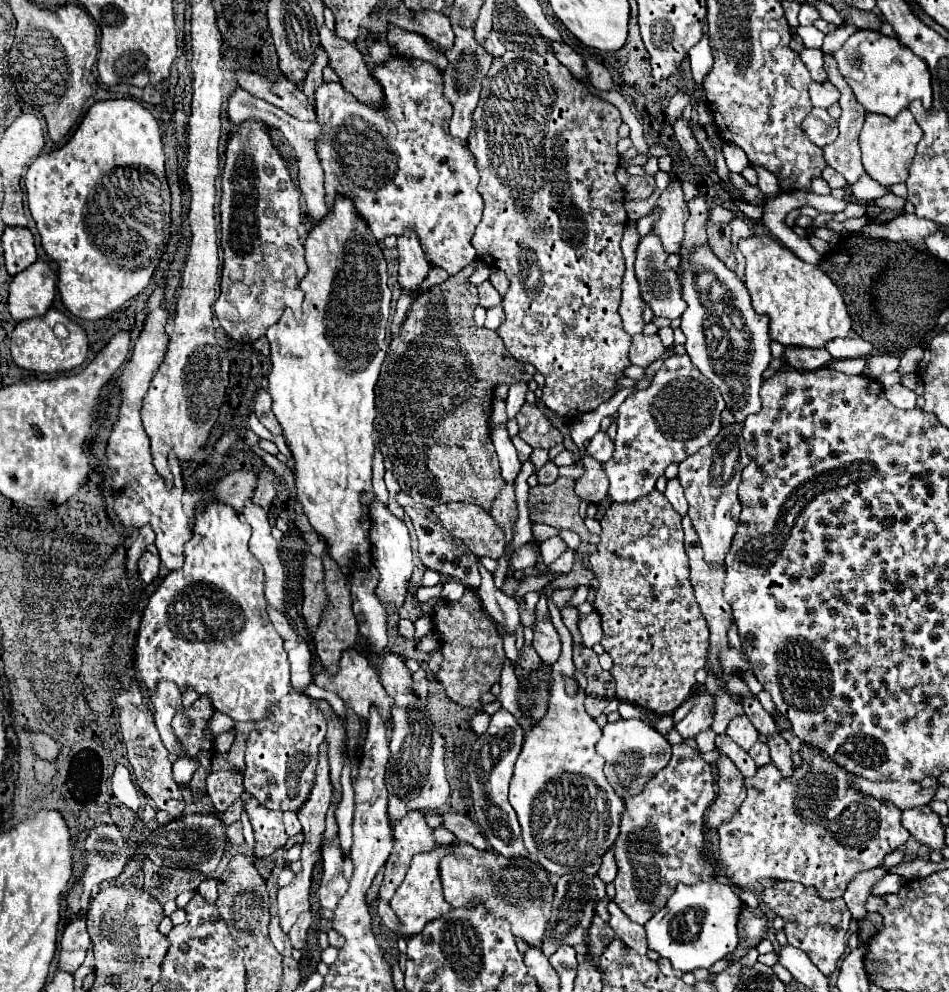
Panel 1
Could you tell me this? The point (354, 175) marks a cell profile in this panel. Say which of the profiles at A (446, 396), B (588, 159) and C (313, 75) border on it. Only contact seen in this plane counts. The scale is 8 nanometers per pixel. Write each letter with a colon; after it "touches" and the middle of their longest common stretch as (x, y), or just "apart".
A: touches (460, 270)
B: touches (480, 195)
C: touches (314, 92)

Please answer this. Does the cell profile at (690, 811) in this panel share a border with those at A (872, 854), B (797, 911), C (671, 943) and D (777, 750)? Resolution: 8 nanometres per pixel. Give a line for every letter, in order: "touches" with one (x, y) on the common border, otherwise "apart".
A: touches (712, 862)
B: apart
C: touches (674, 890)
D: apart

